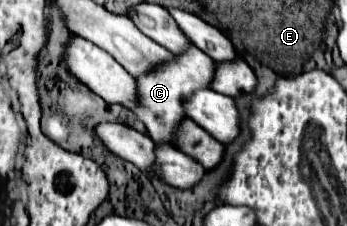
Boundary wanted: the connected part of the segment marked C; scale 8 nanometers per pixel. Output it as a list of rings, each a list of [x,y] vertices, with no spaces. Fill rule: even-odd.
[[[189,45],[181,55],[173,55],[169,63],[161,63],[161,67],[153,67],[153,71],[145,71],[145,75],[137,75],[137,103],[129,107],[129,111],[145,123],[149,137],[155,143],[173,143],[173,129],[181,119],[185,119],[185,113],[181,109],[181,97],[195,91],[195,89],[207,89],[209,81],[213,77],[213,59],[205,55],[195,45]]]

